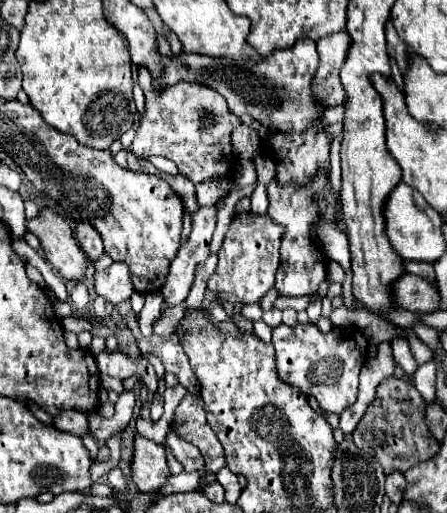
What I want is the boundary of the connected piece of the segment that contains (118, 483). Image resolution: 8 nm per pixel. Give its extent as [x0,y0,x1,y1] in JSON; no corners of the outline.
[107,467,127,493]

